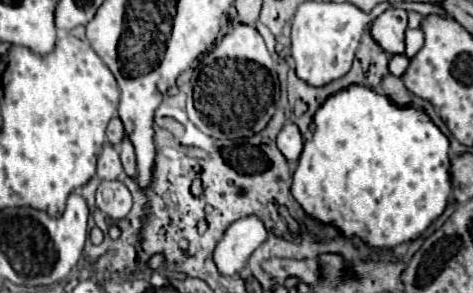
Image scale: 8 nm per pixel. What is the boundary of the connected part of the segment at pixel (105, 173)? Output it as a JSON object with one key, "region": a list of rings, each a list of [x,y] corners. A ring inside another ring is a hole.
{"region":[[[104,143],[102,153],[98,157],[98,177],[100,179],[118,179],[122,173],[124,173],[124,169],[122,169],[116,147],[110,143]]]}

